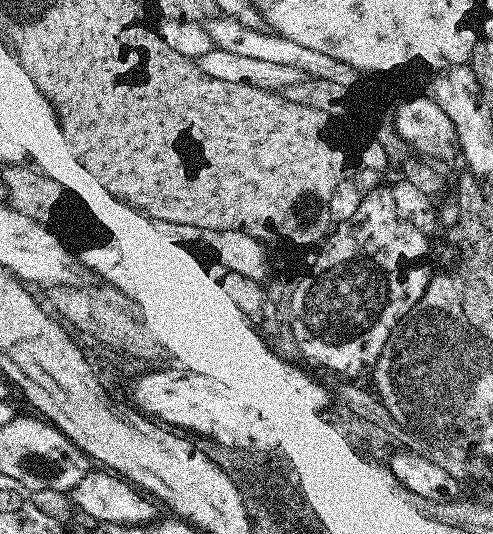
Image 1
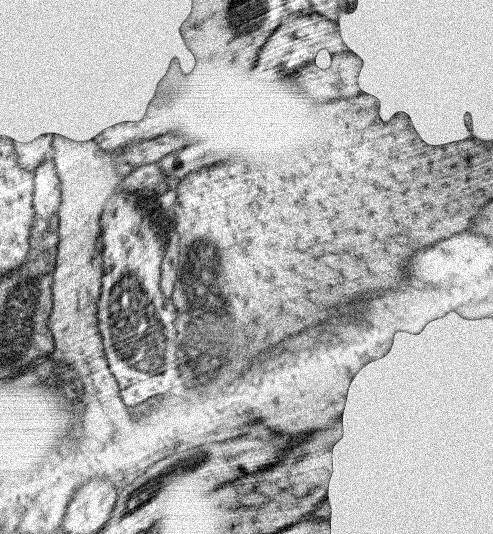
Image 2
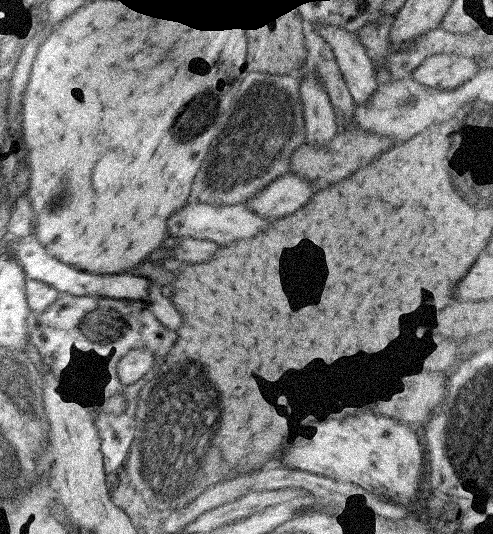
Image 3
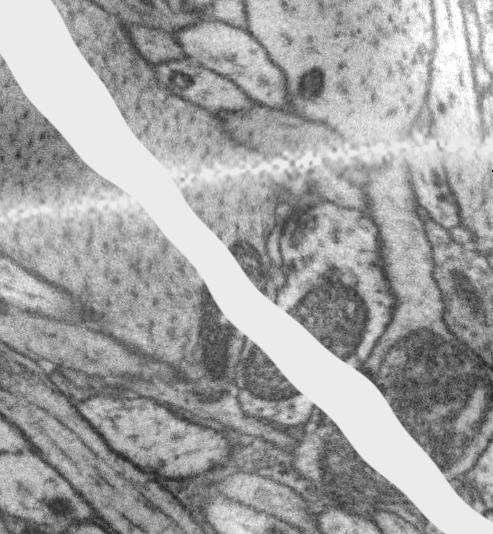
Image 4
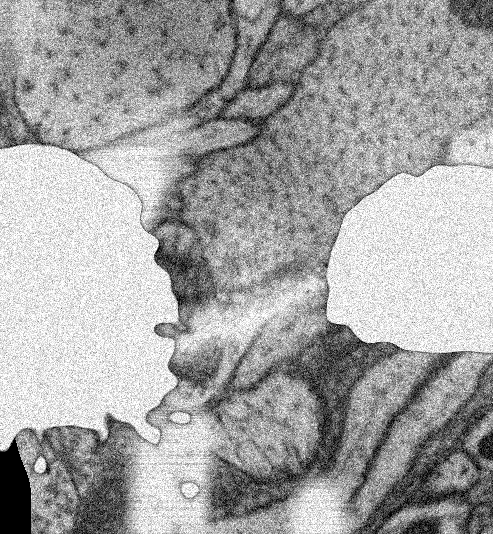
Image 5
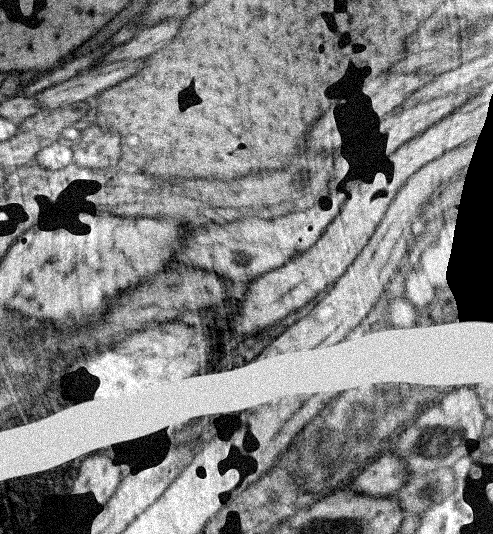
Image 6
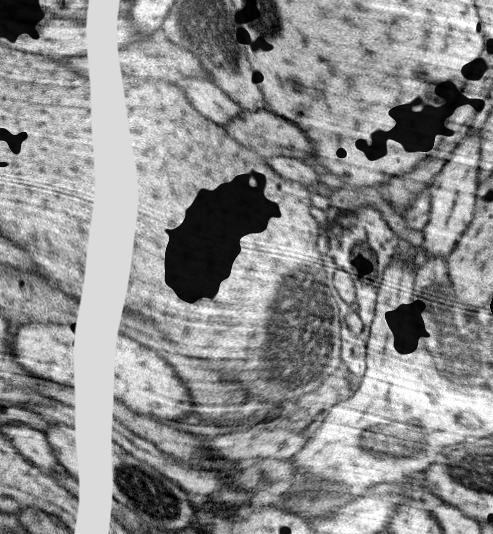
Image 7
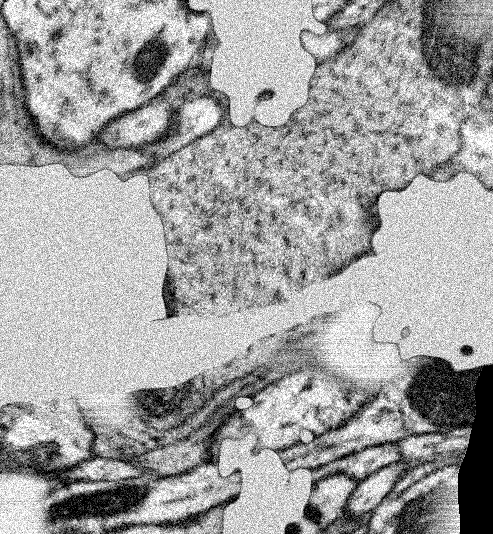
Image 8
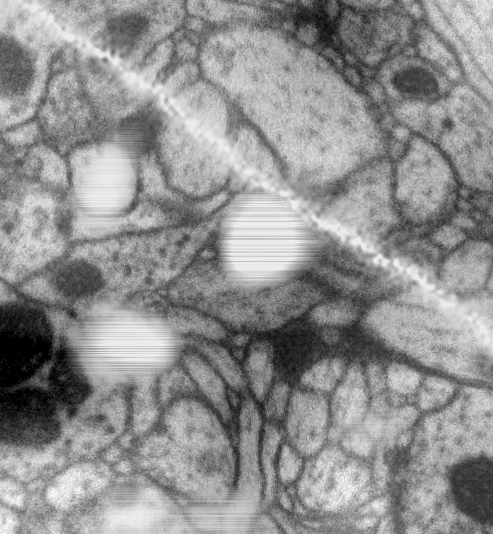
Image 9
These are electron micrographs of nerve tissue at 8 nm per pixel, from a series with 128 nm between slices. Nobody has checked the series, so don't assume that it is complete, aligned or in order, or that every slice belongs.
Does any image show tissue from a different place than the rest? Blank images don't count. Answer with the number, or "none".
9

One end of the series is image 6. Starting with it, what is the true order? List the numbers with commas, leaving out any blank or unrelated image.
6, 5, 1, 4, 2, 8, 7, 3

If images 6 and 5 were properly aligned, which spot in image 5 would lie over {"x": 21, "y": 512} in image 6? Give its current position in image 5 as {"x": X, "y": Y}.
{"x": 107, "y": 506}

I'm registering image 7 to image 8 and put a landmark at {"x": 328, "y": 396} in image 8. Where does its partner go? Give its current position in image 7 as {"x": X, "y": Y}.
{"x": 64, "y": 350}

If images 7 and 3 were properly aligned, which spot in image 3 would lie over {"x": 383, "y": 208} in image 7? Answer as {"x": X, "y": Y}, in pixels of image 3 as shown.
{"x": 77, "y": 280}

